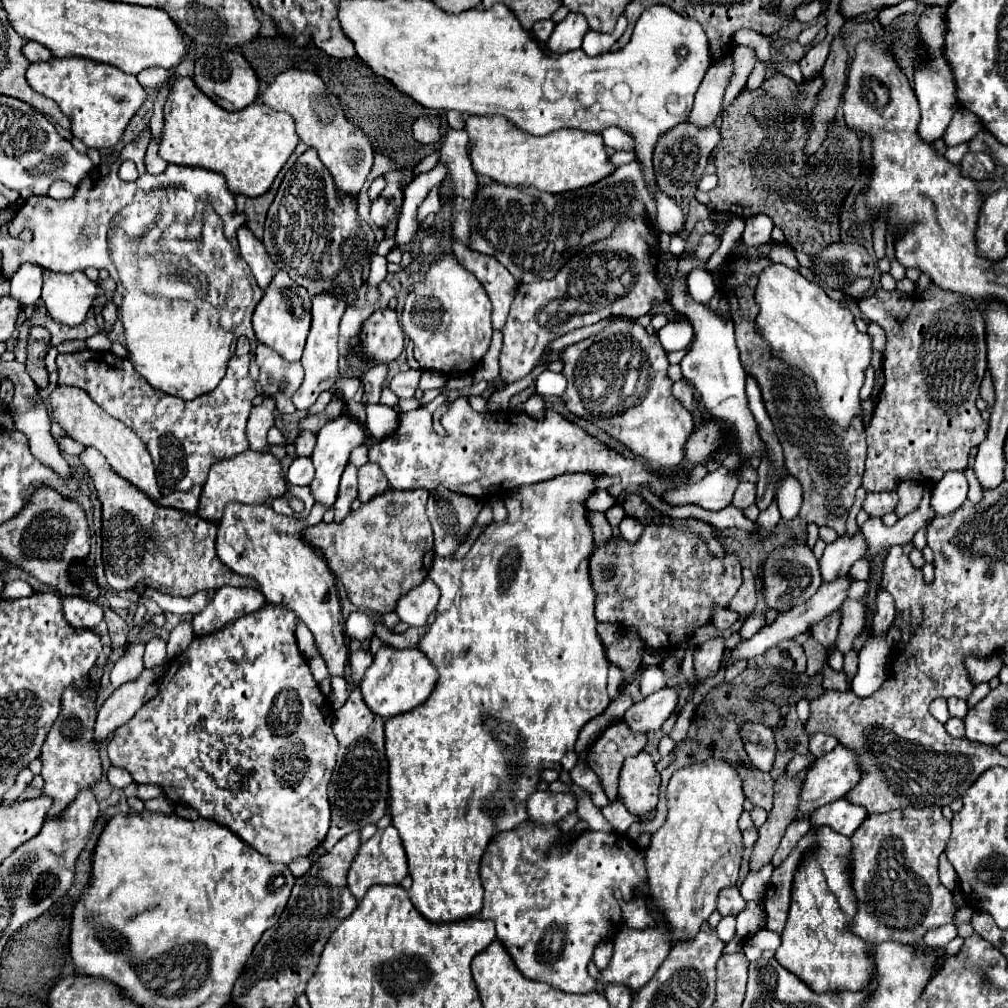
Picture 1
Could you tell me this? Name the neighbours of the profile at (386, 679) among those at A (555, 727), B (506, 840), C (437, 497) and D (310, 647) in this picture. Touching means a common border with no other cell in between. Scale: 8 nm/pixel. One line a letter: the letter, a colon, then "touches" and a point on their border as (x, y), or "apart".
A: touches (431, 691)
B: apart
C: apart
D: apart

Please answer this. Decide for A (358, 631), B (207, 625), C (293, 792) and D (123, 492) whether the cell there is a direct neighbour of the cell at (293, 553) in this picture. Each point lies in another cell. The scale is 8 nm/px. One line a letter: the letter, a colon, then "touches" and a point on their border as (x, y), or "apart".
A: touches (343, 631)
B: touches (262, 593)
C: touches (285, 606)
D: touches (217, 553)

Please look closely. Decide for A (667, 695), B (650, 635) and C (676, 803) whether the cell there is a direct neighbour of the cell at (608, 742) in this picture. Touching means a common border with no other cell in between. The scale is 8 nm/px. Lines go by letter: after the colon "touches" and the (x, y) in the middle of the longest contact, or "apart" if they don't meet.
A: touches (632, 728)
B: apart
C: apart

